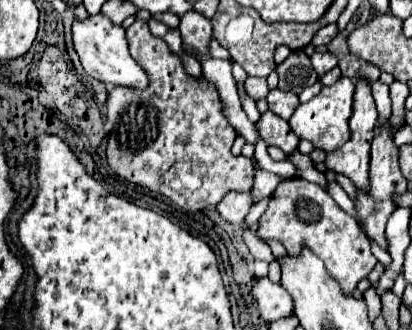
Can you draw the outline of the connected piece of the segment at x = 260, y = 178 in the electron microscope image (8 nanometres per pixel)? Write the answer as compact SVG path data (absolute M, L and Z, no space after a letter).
M256 166L254 188L252 188L252 198L254 198L254 202L260 202L262 198L268 198L282 180L284 180L282 176L270 174L270 172L262 172L262 170L258 170L258 166Z

